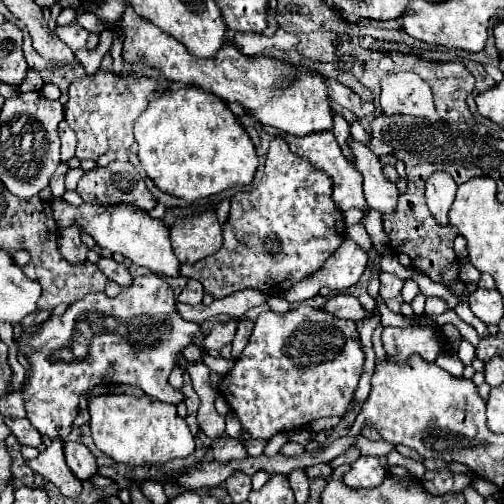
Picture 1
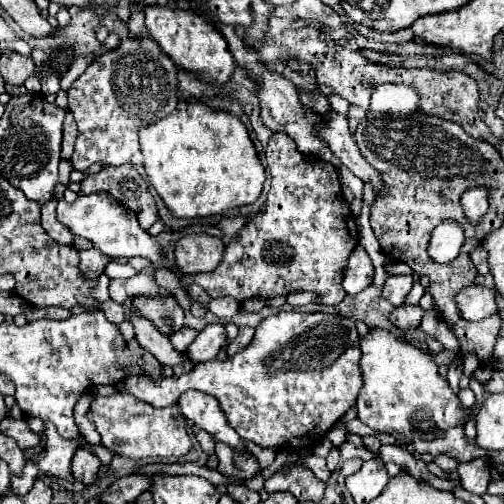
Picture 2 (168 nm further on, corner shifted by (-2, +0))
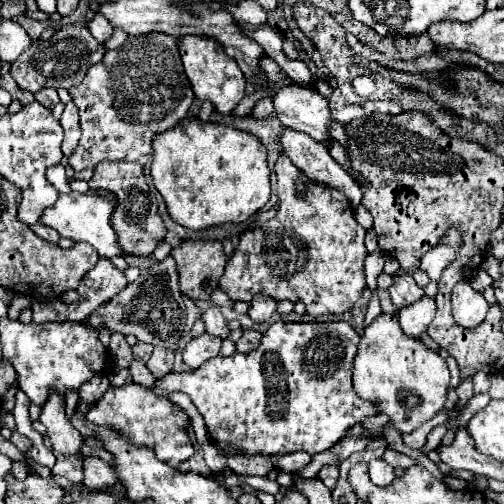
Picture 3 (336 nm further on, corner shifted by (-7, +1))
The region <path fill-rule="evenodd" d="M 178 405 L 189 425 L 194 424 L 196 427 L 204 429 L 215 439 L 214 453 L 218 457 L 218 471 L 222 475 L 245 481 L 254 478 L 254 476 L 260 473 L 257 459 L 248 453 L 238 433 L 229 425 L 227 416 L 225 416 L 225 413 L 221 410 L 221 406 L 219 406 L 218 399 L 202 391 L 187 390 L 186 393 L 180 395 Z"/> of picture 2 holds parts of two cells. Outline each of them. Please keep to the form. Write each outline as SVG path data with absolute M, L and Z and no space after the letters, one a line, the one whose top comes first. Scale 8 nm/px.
M187 390L180 395L178 405L189 425L204 429L215 440L223 441L237 451L247 451L238 433L229 425L218 399L202 391Z
M215 440L215 454L218 457L218 471L225 476L231 476L238 480L245 481L260 473L257 459L248 451L240 452L233 447Z

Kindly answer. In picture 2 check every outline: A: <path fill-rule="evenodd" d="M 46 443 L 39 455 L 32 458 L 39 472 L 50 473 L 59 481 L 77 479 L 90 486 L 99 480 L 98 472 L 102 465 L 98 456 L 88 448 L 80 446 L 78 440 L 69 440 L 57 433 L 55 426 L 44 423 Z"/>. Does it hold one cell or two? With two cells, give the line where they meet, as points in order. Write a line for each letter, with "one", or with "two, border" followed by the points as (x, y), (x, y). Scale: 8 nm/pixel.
A: two, border (80, 446), (72, 454), (70, 460), (70, 471), (74, 478)

